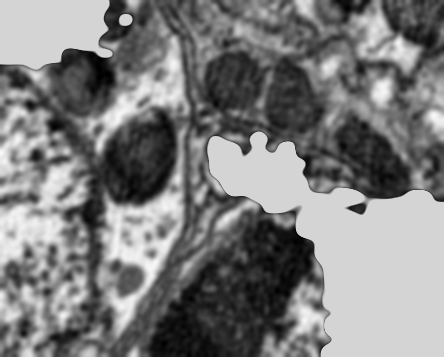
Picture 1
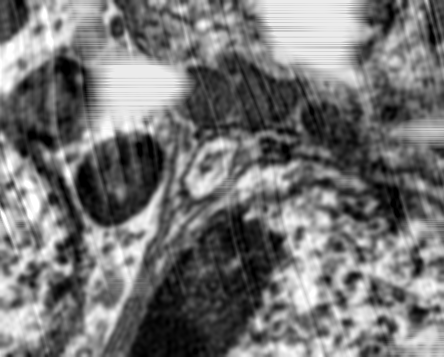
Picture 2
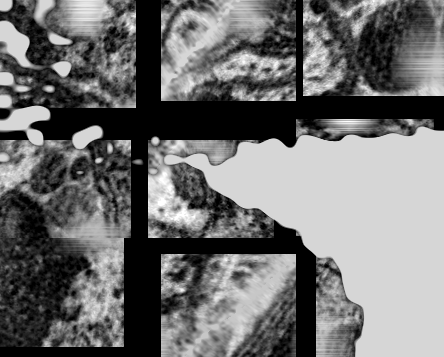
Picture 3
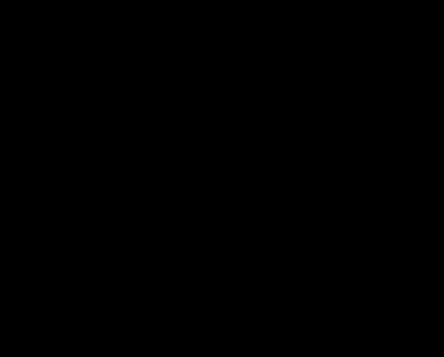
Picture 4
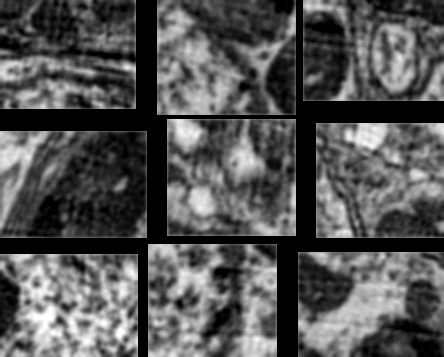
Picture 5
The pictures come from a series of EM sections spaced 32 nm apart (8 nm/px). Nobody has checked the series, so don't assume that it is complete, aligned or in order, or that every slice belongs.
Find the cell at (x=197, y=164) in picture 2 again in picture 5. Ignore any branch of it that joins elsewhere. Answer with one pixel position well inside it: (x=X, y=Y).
(x=394, y=53)

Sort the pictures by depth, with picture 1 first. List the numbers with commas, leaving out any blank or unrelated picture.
1, 3, 2, 5

